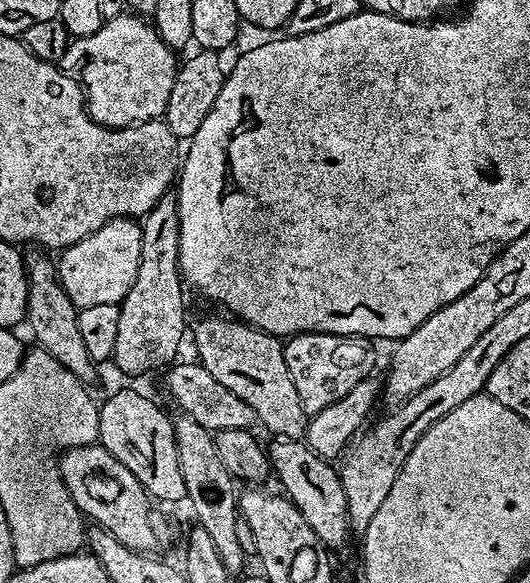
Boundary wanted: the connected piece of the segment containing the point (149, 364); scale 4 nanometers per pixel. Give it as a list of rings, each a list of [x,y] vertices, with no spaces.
[[[171,192],[141,220],[141,262],[137,277],[119,305],[120,323],[112,361],[125,374],[139,376],[172,365],[185,334],[185,286],[179,273],[180,214],[178,197]]]

